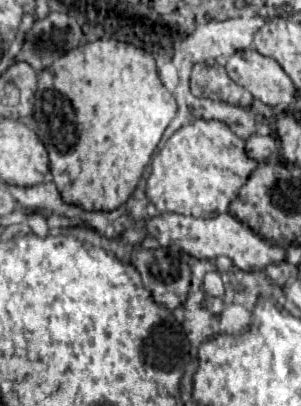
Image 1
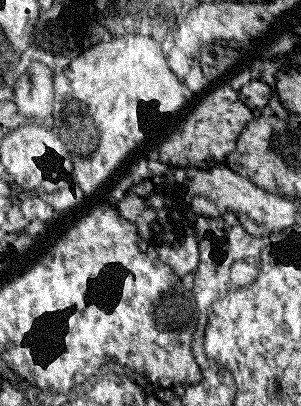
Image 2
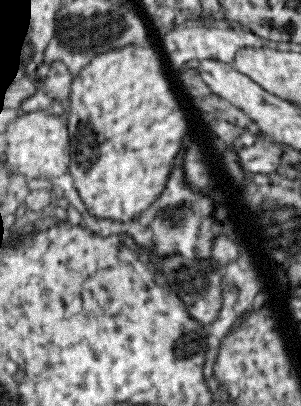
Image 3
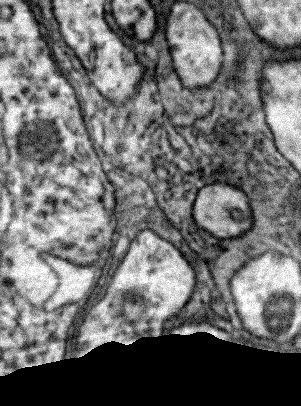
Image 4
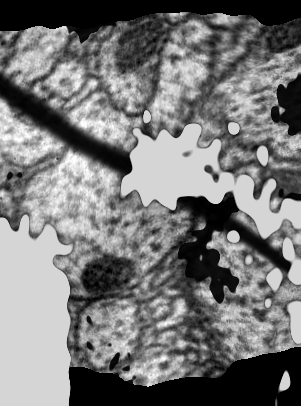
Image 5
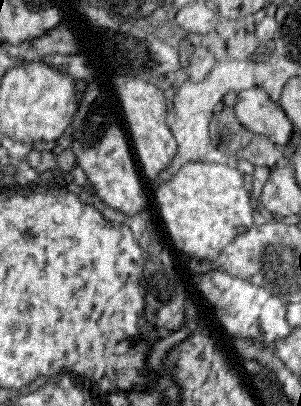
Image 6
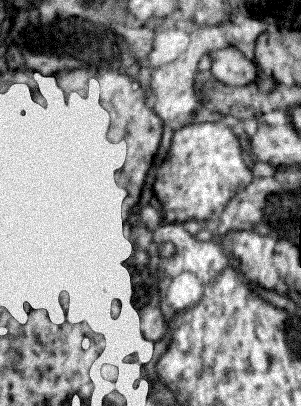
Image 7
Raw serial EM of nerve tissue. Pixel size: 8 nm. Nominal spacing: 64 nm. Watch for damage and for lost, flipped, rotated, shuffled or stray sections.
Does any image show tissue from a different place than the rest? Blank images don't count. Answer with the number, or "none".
4

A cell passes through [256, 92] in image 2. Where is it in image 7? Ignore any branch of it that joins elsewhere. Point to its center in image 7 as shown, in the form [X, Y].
[276, 143]

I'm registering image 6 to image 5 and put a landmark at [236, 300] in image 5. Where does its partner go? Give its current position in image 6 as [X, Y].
[29, 224]

